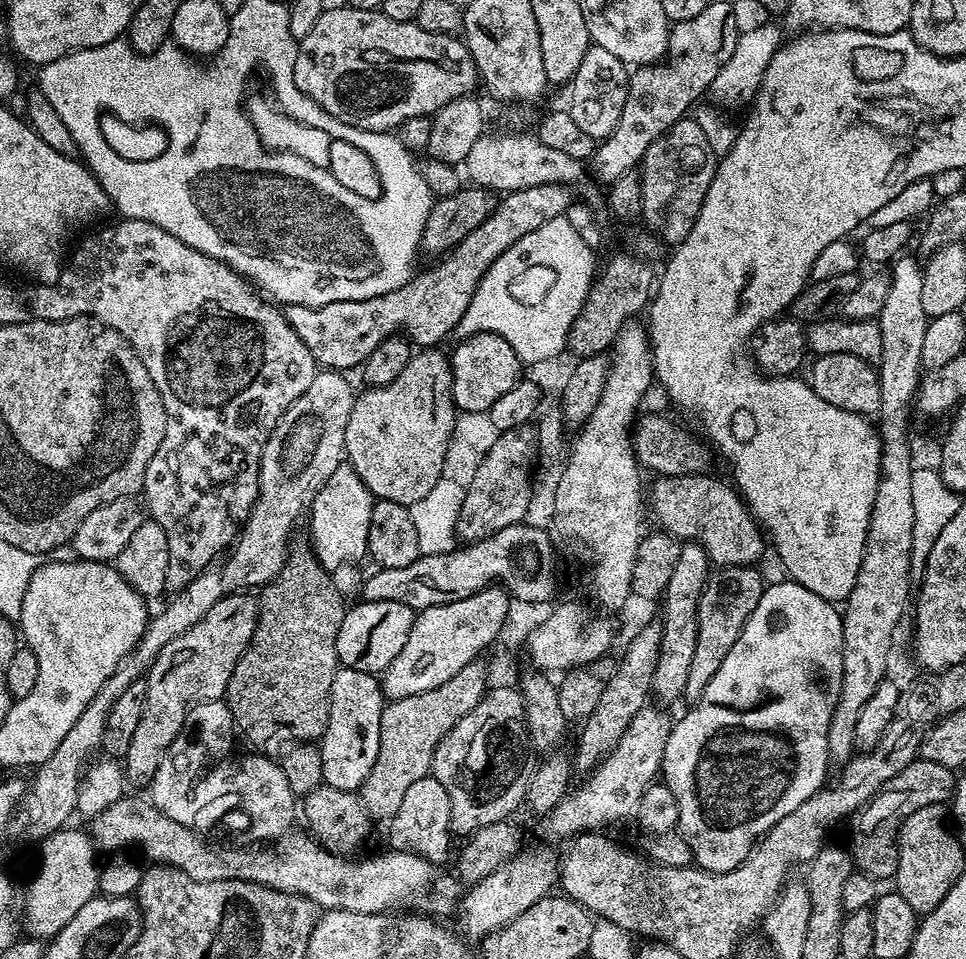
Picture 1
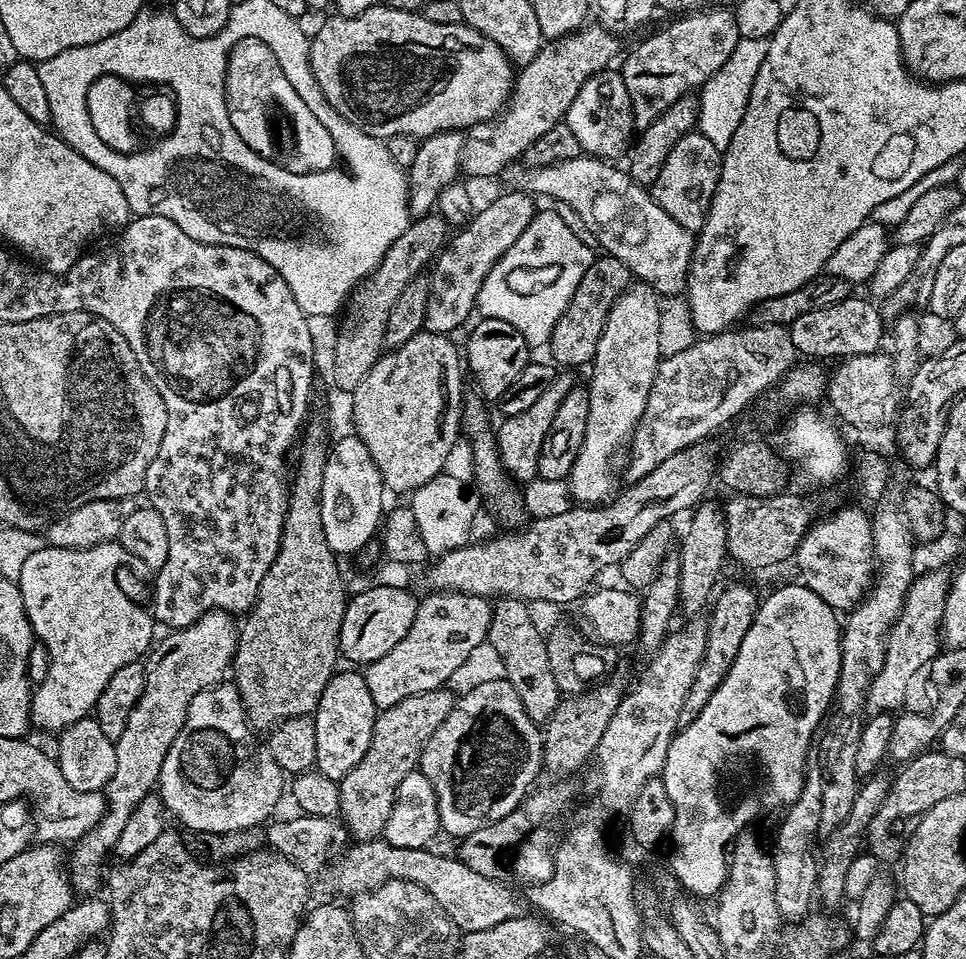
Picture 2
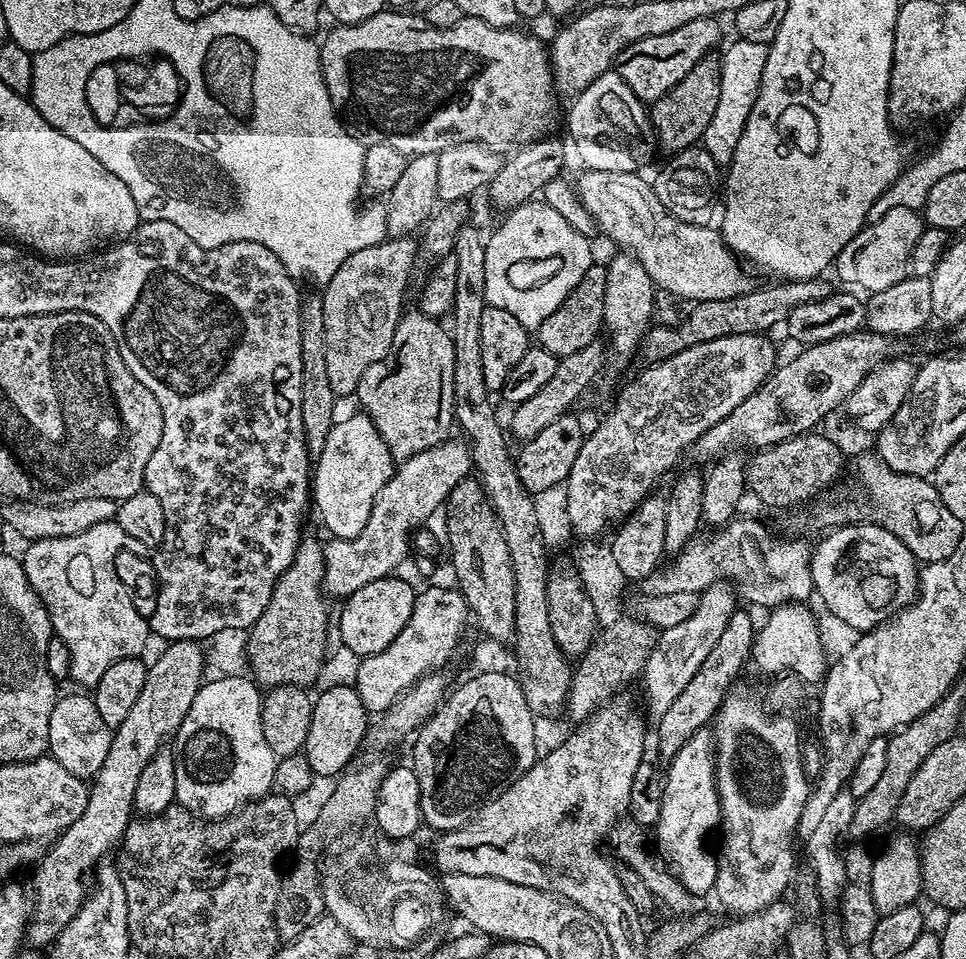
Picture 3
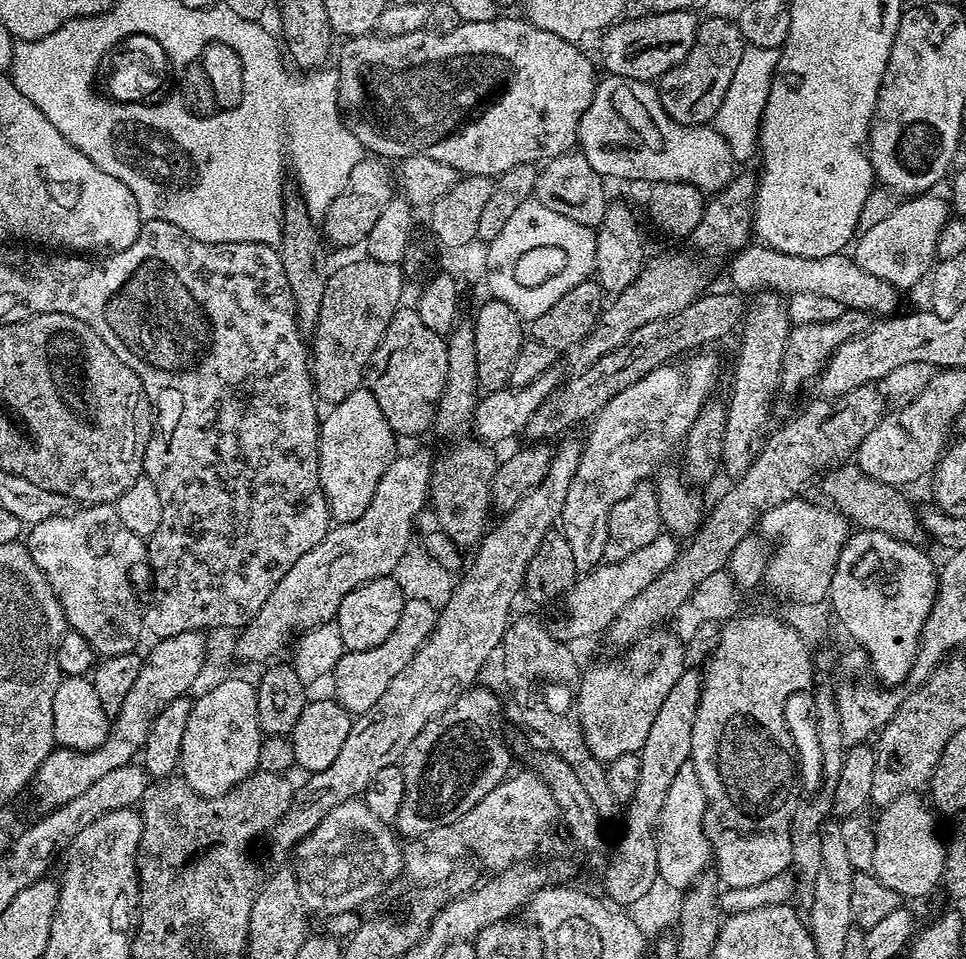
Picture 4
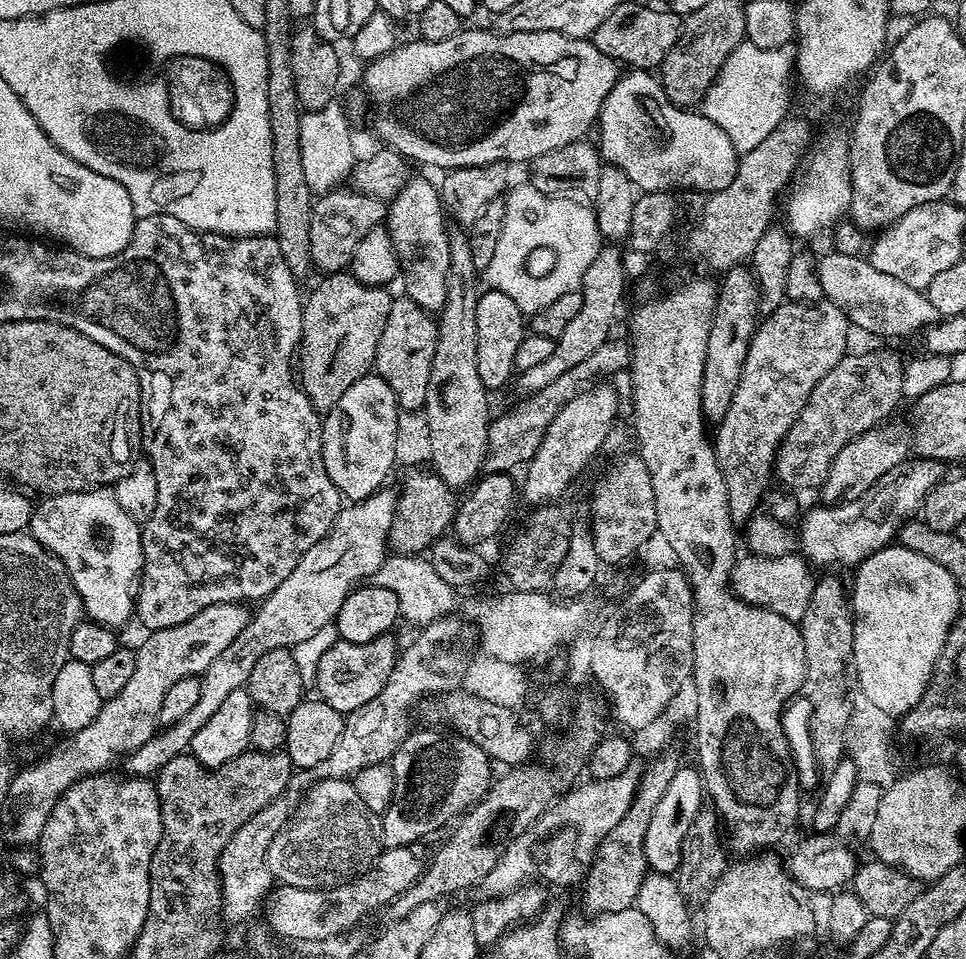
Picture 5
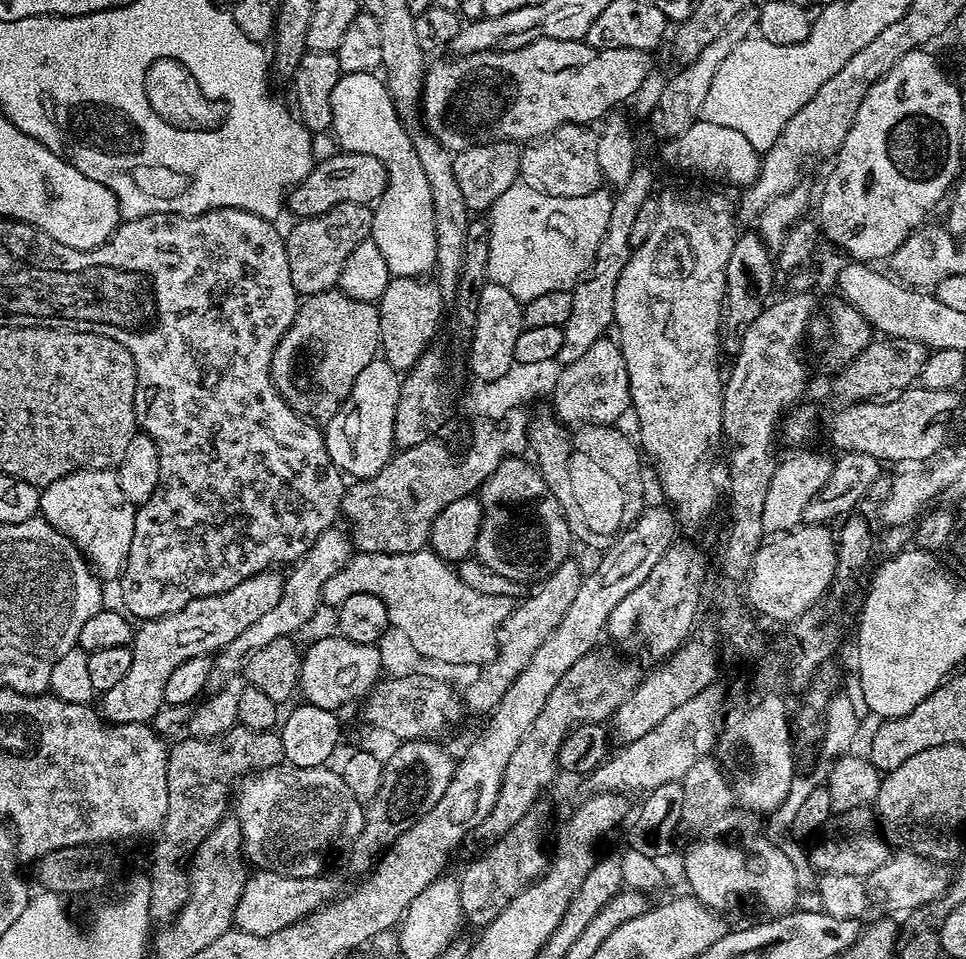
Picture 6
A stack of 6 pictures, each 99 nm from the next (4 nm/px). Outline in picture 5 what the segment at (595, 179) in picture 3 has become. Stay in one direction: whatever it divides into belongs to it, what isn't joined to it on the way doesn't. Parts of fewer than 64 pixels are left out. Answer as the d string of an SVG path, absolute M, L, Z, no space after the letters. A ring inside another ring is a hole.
M833 250L827 254L828 256L819 257L816 266L817 278L820 279L825 297L845 312L853 329L861 328L872 336L912 336L915 332L923 333L937 323L938 317L927 291L914 286L906 286L906 282L893 278L891 274L882 274L882 270L874 270L874 266L870 266L870 262L863 255L850 257Z

